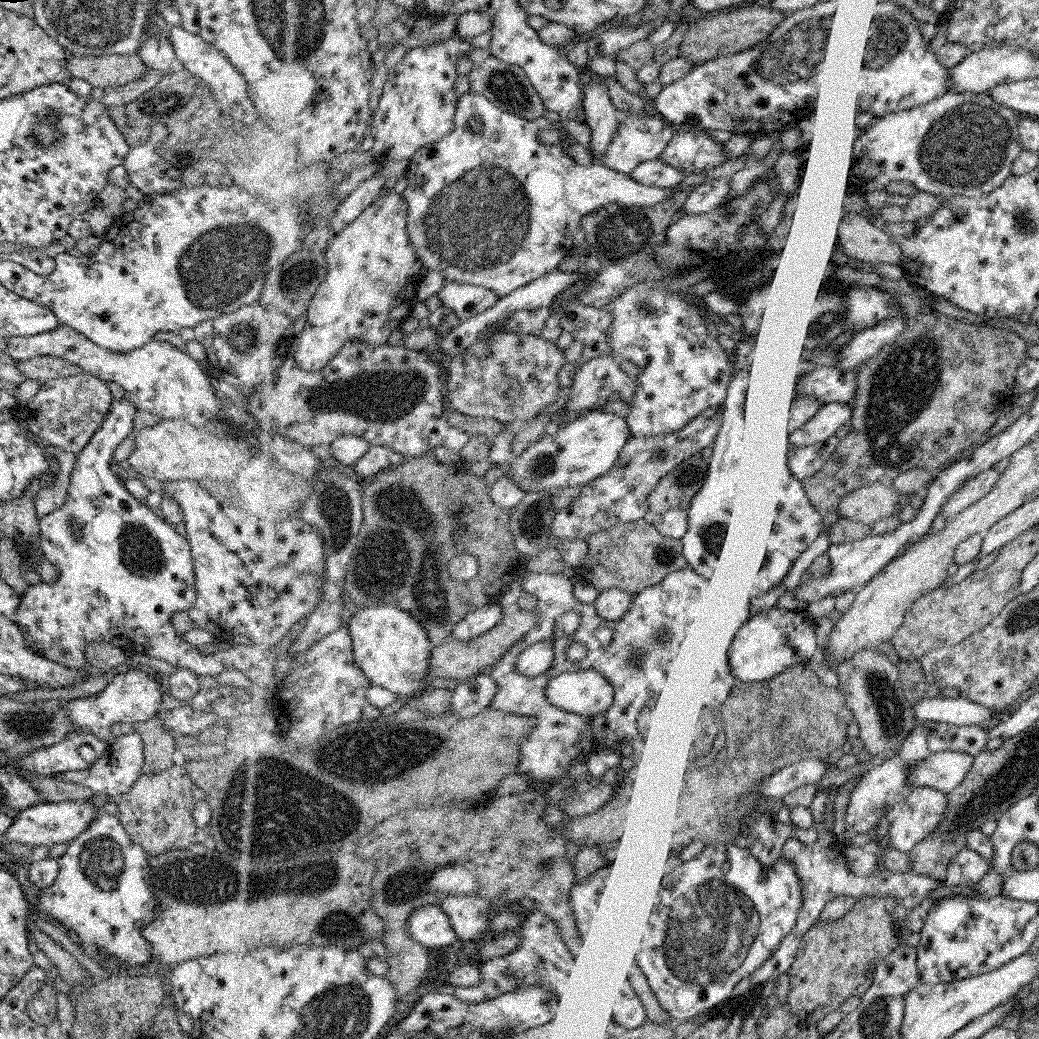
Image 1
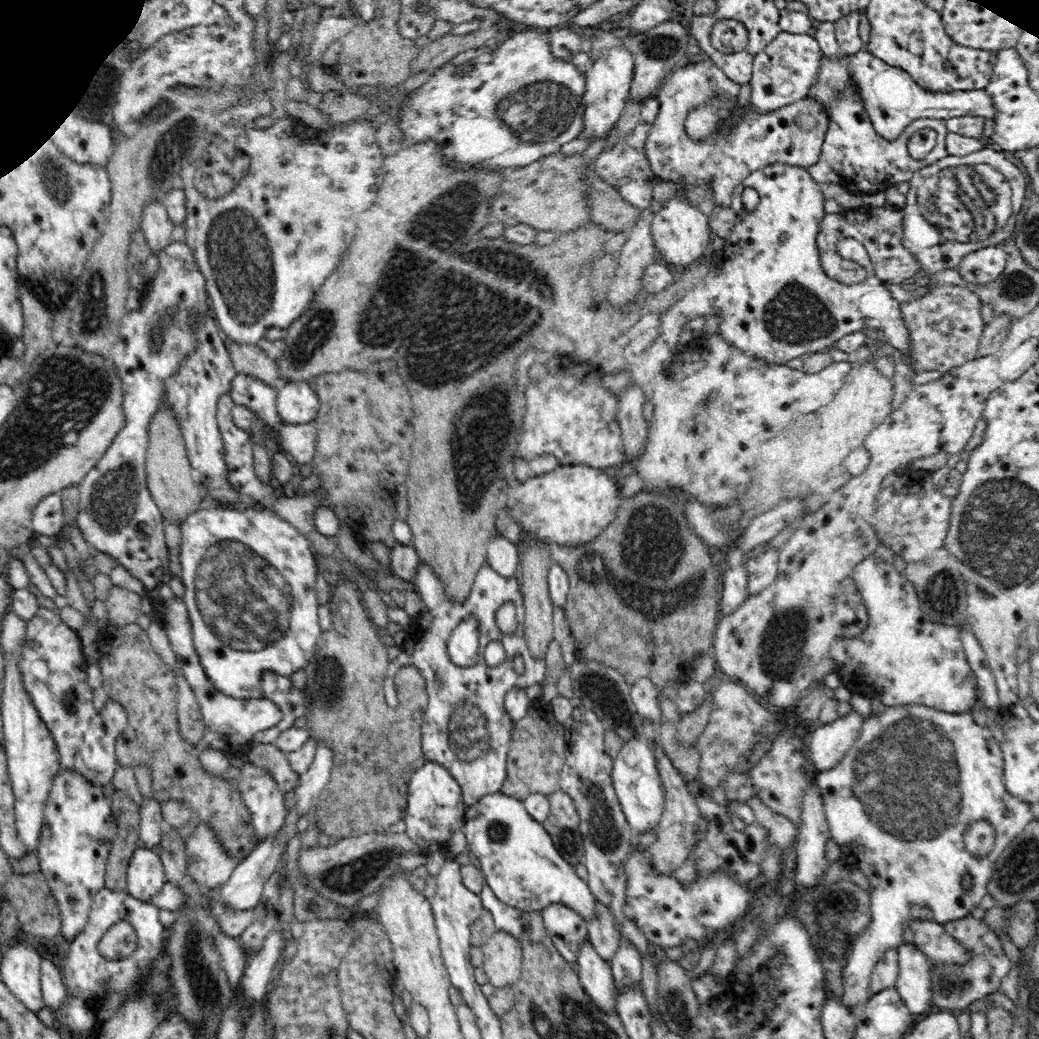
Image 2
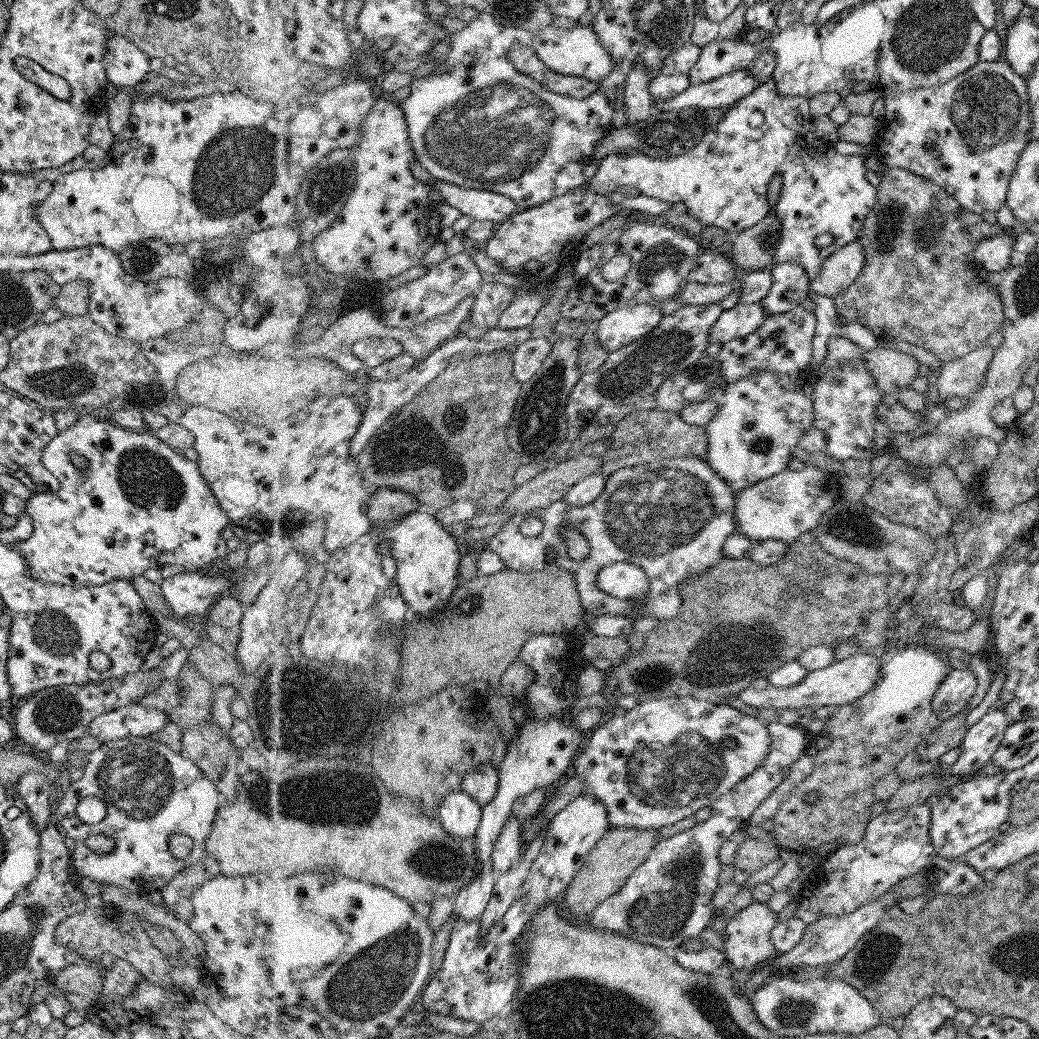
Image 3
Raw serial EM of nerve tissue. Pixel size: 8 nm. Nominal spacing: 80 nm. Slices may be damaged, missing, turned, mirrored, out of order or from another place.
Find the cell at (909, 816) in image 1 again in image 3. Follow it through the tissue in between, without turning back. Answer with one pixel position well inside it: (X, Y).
(953, 699)

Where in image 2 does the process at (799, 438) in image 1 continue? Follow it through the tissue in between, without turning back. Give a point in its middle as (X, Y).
(597, 985)

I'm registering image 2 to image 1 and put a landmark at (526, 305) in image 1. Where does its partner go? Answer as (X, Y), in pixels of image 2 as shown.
(802, 797)

